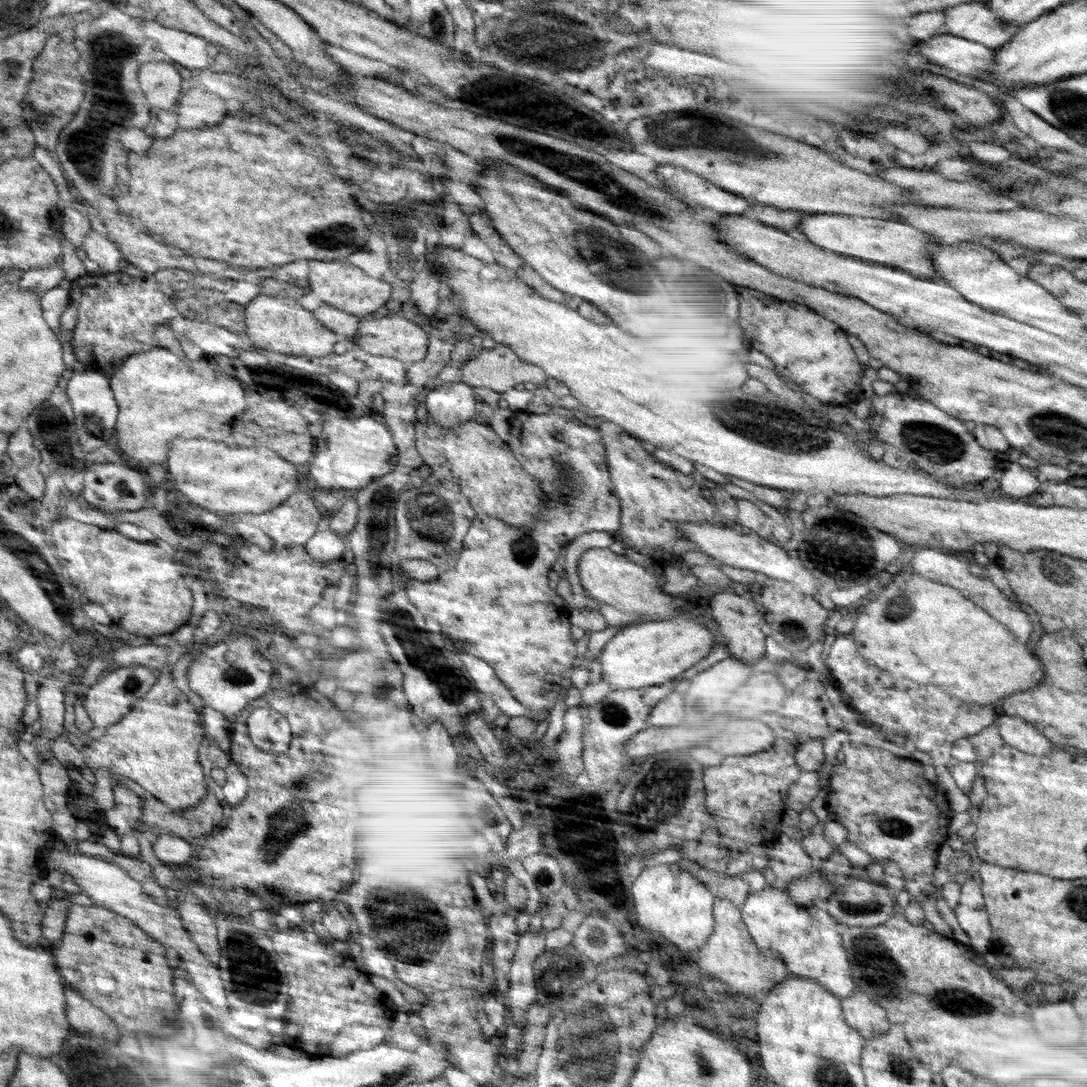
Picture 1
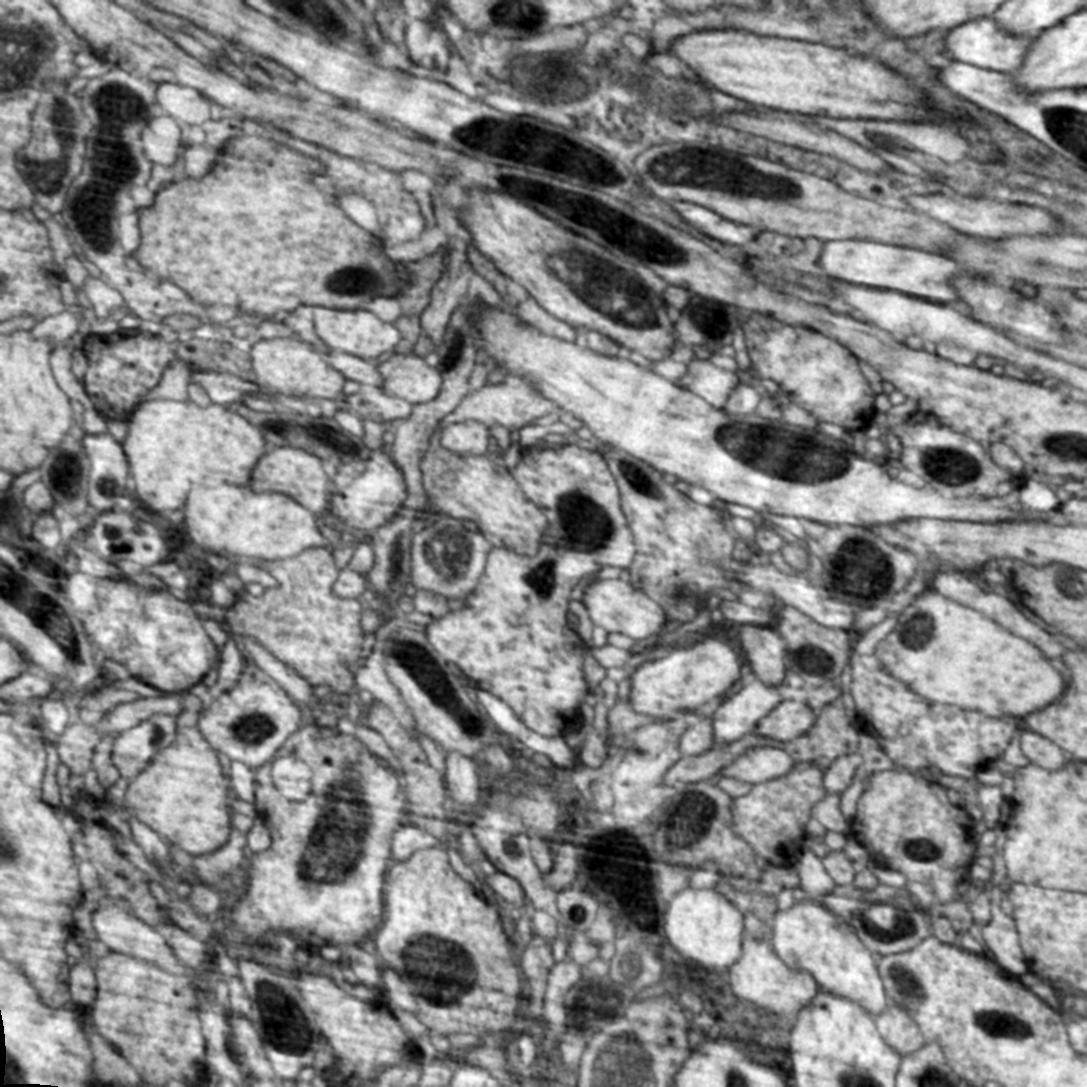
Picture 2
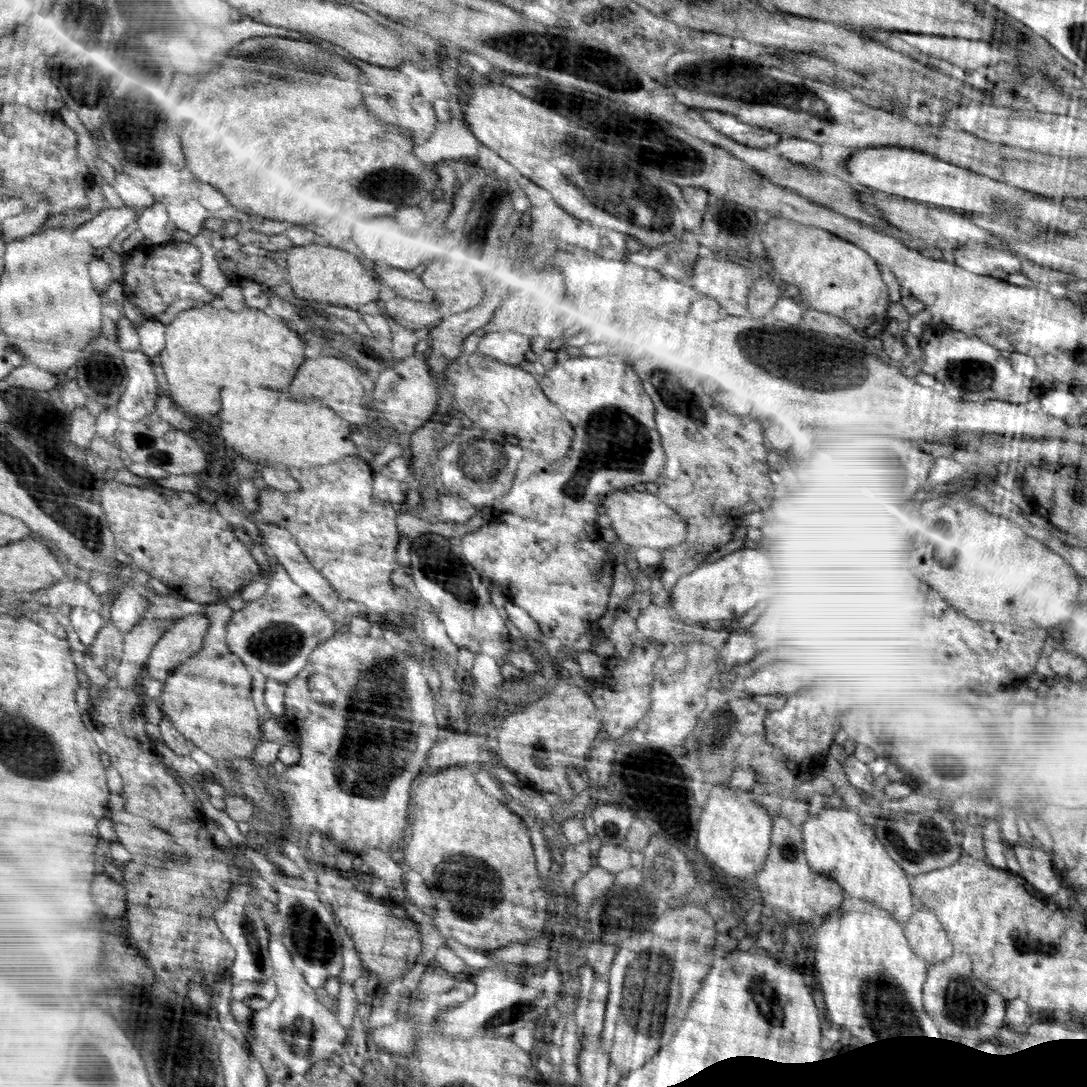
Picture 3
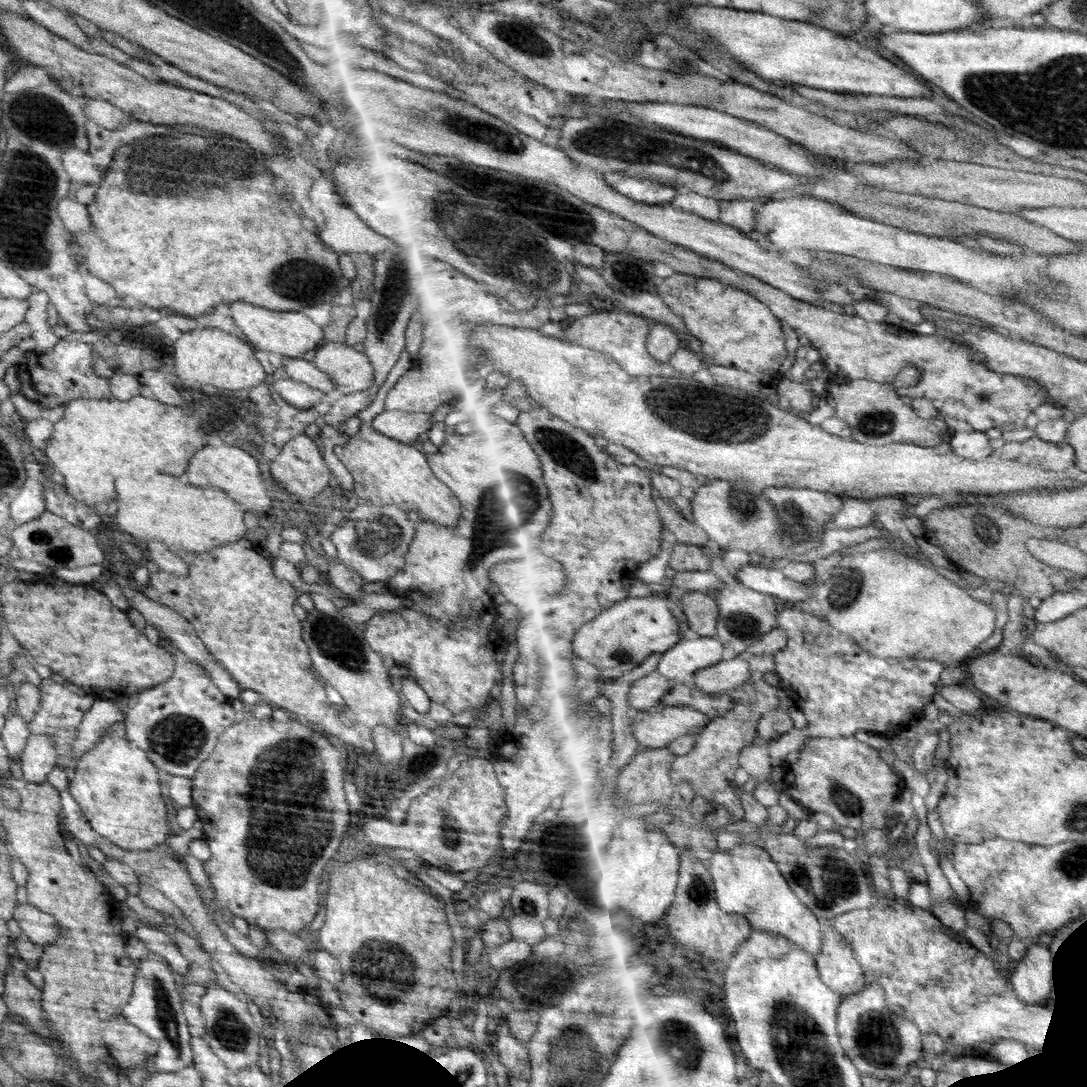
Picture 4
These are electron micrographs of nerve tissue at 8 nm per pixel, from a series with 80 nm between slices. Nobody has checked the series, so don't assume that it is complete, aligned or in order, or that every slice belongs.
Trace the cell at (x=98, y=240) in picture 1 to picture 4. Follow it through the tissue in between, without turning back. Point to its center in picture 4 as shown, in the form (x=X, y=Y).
(x=5, y=279)

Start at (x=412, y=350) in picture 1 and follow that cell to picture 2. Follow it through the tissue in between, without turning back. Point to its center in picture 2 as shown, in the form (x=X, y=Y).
(x=407, y=377)

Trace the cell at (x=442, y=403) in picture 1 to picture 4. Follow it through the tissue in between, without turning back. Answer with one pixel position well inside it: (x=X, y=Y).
(x=403, y=426)

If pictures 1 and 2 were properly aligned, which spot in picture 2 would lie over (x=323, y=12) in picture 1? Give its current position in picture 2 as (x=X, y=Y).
(x=319, y=60)

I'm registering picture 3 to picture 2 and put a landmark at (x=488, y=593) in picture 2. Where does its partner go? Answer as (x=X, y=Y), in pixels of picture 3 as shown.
(x=521, y=508)

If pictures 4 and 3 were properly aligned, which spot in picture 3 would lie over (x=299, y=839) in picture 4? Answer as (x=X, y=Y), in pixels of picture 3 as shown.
(x=389, y=751)

